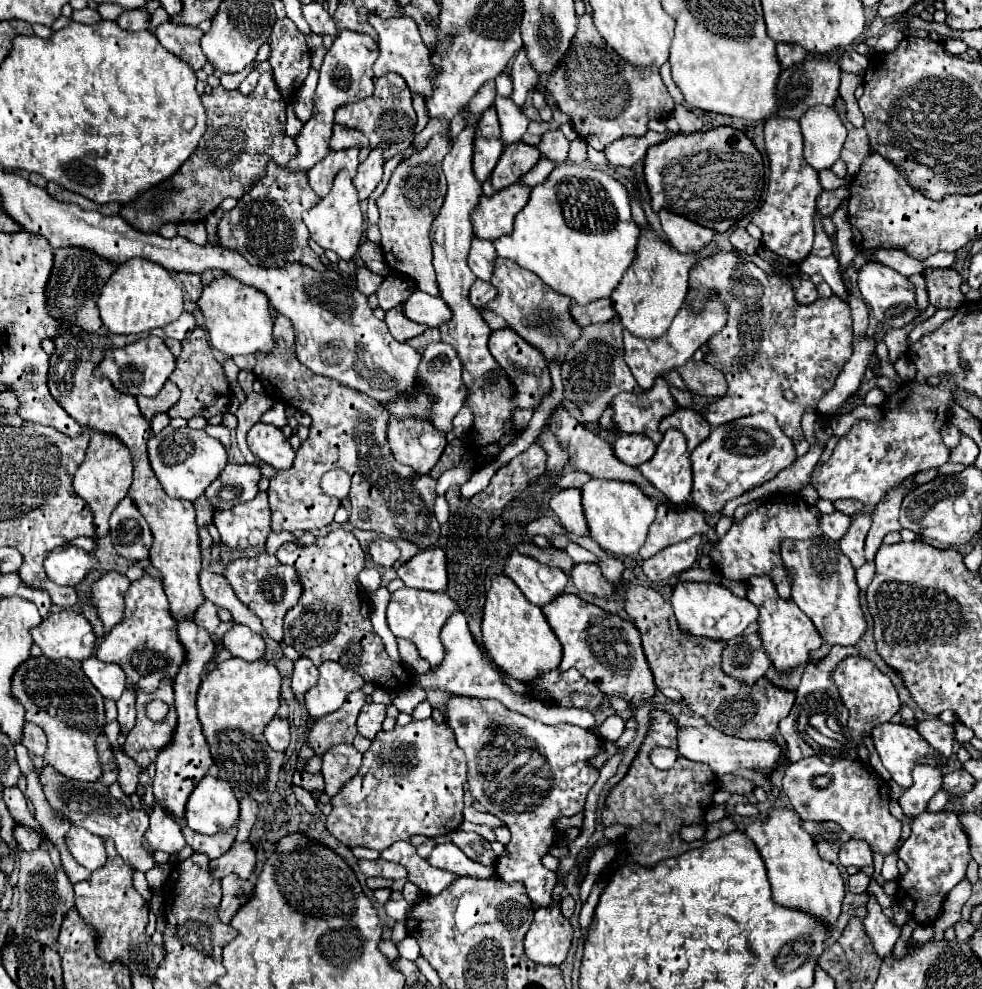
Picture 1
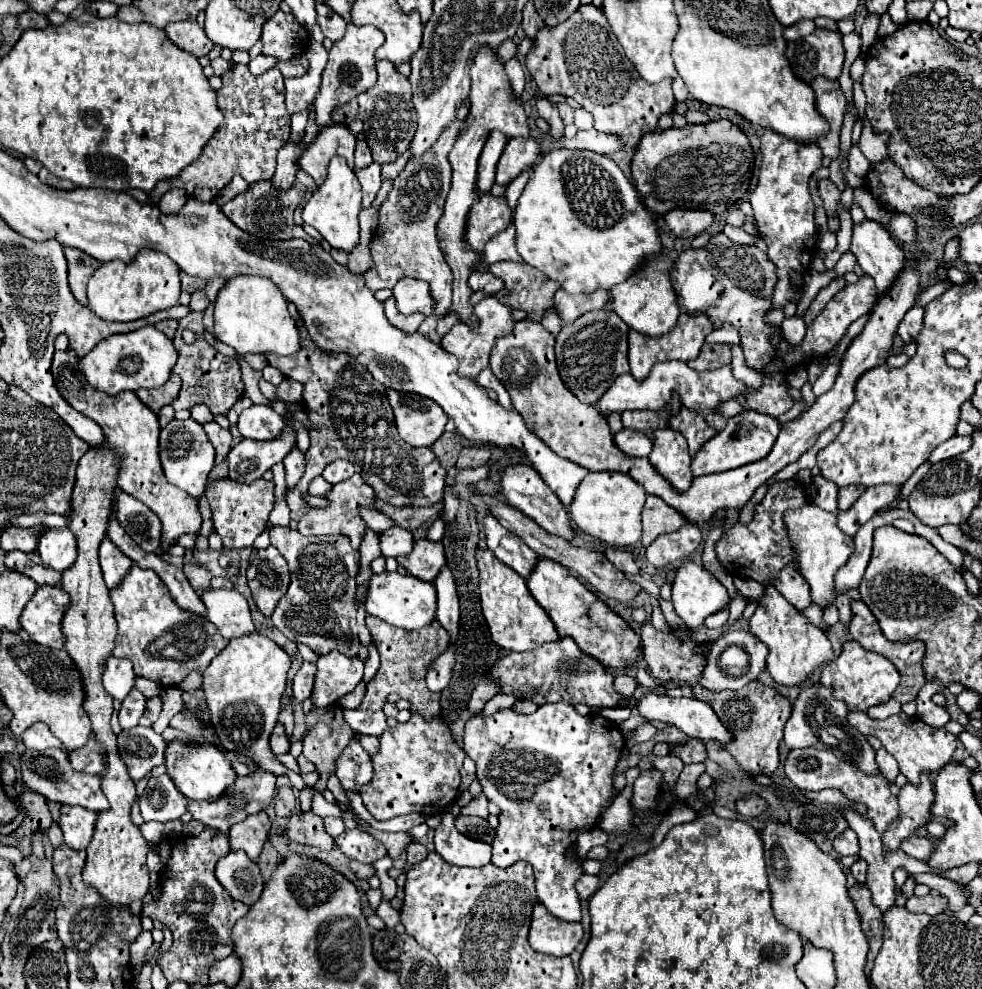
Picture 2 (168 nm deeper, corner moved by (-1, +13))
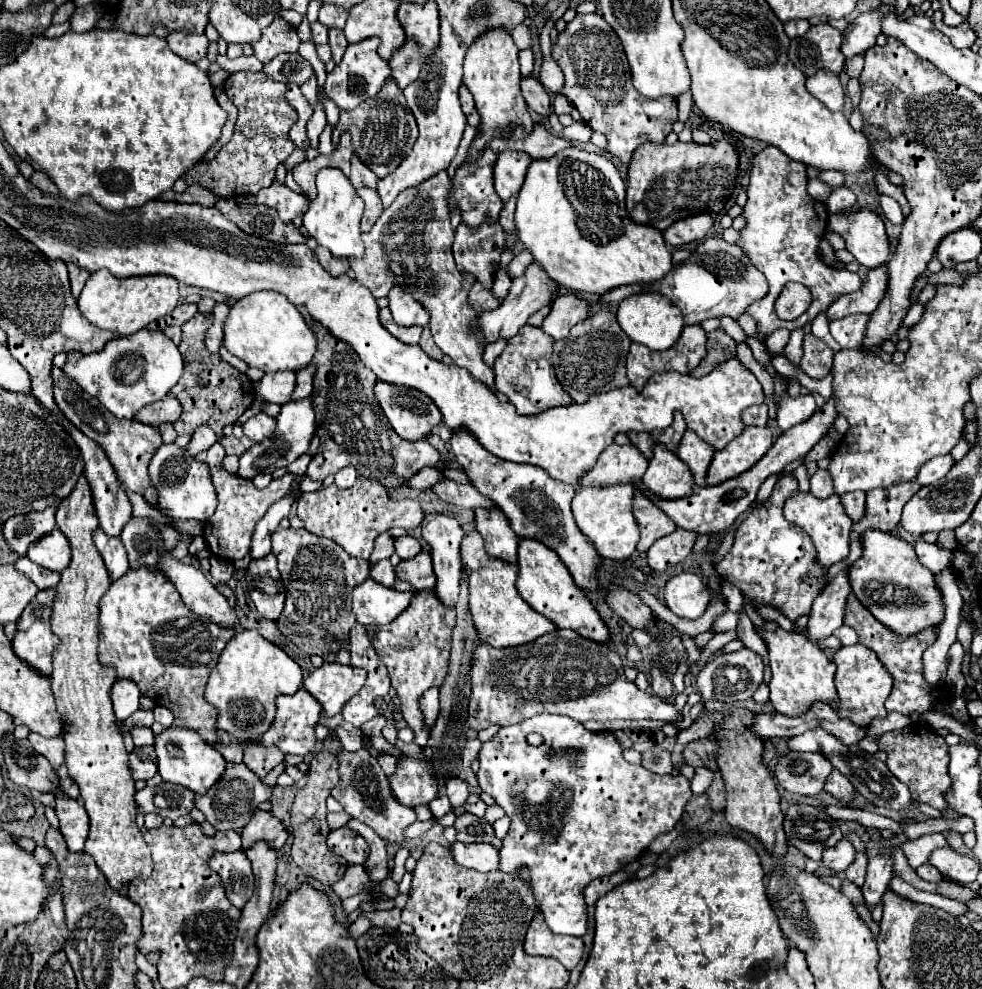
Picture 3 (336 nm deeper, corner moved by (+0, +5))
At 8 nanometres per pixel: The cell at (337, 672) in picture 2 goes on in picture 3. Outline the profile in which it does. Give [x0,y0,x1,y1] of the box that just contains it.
[303,663,365,717]

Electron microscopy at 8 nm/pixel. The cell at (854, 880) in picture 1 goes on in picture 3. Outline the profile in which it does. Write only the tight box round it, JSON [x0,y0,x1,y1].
[845,853,867,887]

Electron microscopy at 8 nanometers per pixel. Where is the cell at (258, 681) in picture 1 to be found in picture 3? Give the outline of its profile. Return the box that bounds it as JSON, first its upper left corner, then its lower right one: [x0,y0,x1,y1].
[205,631,301,741]

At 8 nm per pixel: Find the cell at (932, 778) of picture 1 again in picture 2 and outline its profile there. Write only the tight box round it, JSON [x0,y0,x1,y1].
[882,775,934,851]

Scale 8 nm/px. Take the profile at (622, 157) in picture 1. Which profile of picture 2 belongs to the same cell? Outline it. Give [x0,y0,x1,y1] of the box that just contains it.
[558,129,622,155]

